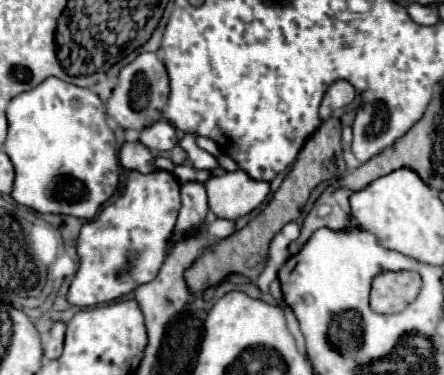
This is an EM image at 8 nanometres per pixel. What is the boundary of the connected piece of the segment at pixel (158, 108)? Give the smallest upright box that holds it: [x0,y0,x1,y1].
[107,54,169,130]

